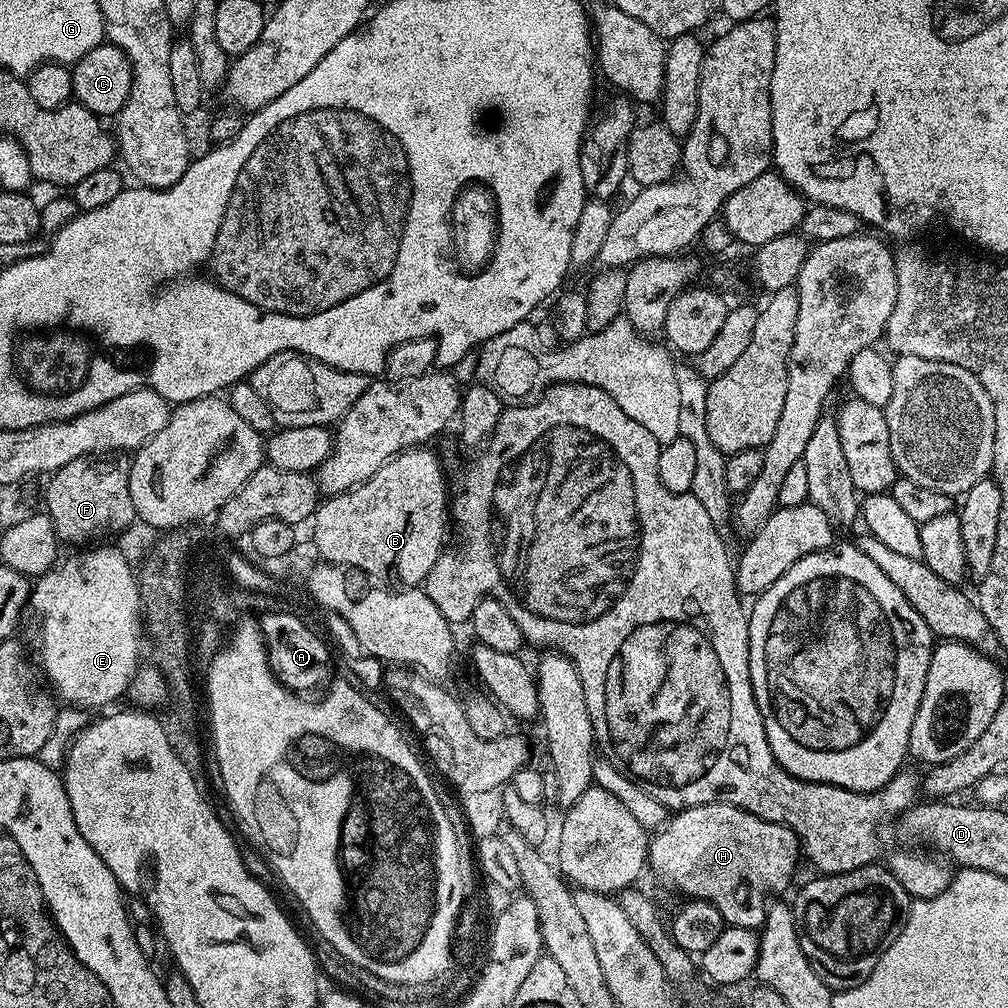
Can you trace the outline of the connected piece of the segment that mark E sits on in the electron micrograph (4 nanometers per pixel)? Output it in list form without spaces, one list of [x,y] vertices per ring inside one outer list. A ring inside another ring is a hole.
[[[88,546],[88,547],[85,547],[85,548],[84,548],[84,549],[83,549],[83,550],[80,550],[80,551],[77,551],[77,552],[80,552],[80,553],[78,553],[78,554],[77,554],[77,556],[68,556],[68,557],[66,557],[66,558],[65,558],[65,560],[64,560],[64,557],[63,557],[63,559],[61,559],[61,560],[60,560],[60,561],[59,561],[59,562],[57,562],[57,563],[55,563],[55,564],[53,564],[53,565],[52,565],[52,567],[51,567],[51,568],[49,568],[49,569],[48,569],[48,571],[47,571],[47,572],[45,572],[45,573],[44,573],[44,575],[43,575],[43,576],[41,576],[41,577],[39,577],[39,579],[37,579],[37,580],[36,580],[36,581],[35,581],[35,584],[34,584],[34,587],[33,587],[33,588],[32,588],[32,589],[31,589],[31,592],[30,592],[30,612],[33,612],[33,614],[34,614],[34,615],[36,615],[36,616],[37,616],[37,618],[38,618],[38,619],[40,619],[40,664],[41,664],[41,666],[42,666],[42,667],[44,667],[44,672],[45,672],[45,673],[44,673],[44,672],[43,672],[43,675],[44,675],[44,676],[45,676],[45,677],[46,677],[46,680],[47,680],[47,676],[46,676],[46,675],[48,675],[48,680],[49,680],[49,681],[48,681],[48,680],[47,680],[47,683],[48,683],[48,684],[49,684],[49,685],[50,685],[50,688],[51,688],[51,691],[52,691],[52,692],[53,692],[53,693],[55,693],[55,695],[56,695],[56,696],[57,696],[57,697],[59,697],[59,699],[60,699],[60,700],[61,700],[61,701],[63,701],[63,700],[62,700],[62,699],[64,699],[64,701],[63,701],[63,703],[64,703],[64,704],[65,704],[65,705],[68,705],[68,706],[71,706],[71,707],[73,707],[73,708],[79,708],[79,709],[81,709],[81,710],[89,710],[89,709],[88,709],[88,708],[104,708],[104,707],[105,707],[105,708],[104,708],[104,709],[107,709],[107,708],[108,708],[108,707],[109,707],[109,706],[112,706],[112,705],[108,705],[108,706],[107,706],[107,704],[112,704],[112,703],[114,703],[114,702],[115,702],[115,700],[116,700],[116,699],[118,699],[118,698],[119,698],[119,696],[121,696],[121,697],[123,697],[123,696],[124,696],[124,695],[125,695],[125,693],[127,693],[127,691],[128,691],[128,684],[129,684],[129,683],[130,683],[130,682],[131,682],[131,681],[132,681],[132,675],[134,675],[134,674],[135,674],[135,673],[136,673],[136,670],[137,670],[137,668],[139,668],[139,667],[141,667],[141,664],[142,664],[142,660],[140,660],[140,636],[141,636],[141,640],[142,640],[142,603],[141,603],[141,585],[140,585],[140,584],[139,584],[139,583],[138,583],[138,580],[137,580],[137,577],[136,577],[136,576],[135,576],[135,573],[134,573],[134,568],[133,568],[133,565],[132,565],[132,564],[131,564],[131,563],[129,563],[129,562],[128,562],[128,560],[127,560],[127,559],[126,559],[126,557],[124,557],[124,556],[123,556],[123,555],[122,555],[122,554],[121,554],[121,553],[120,553],[120,551],[119,551],[119,549],[118,549],[118,548],[117,548],[117,547],[116,547],[116,546],[110,546],[110,548],[100,548],[100,547],[104,547],[104,546]]]

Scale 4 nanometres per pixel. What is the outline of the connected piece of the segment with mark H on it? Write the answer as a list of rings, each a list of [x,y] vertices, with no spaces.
[[[696,804],[692,808],[681,808],[675,814],[667,817],[667,823],[659,829],[648,841],[648,862],[647,867],[656,871],[656,876],[660,880],[665,880],[672,888],[677,888],[680,892],[685,892],[685,897],[705,900],[714,905],[718,910],[718,914],[722,914],[725,925],[734,927],[744,927],[755,930],[763,929],[766,919],[766,903],[764,899],[772,896],[775,892],[784,892],[788,888],[788,883],[792,880],[792,875],[796,872],[796,863],[801,863],[802,845],[800,839],[794,834],[794,830],[790,830],[785,824],[778,822],[770,822],[758,818],[754,814],[750,814],[746,810],[742,810],[738,806],[730,806],[729,804]]]

